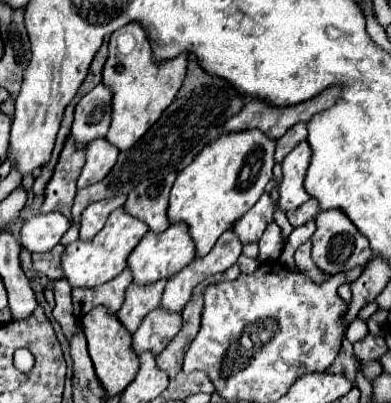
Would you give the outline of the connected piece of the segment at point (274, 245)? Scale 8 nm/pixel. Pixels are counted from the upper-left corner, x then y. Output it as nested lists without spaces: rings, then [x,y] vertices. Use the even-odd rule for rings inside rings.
[[[269,223],[259,241],[259,261],[277,261],[283,251],[283,237],[275,223]]]

